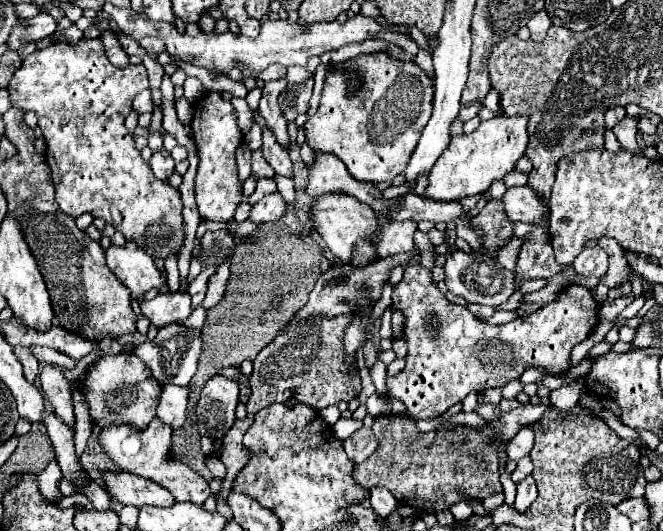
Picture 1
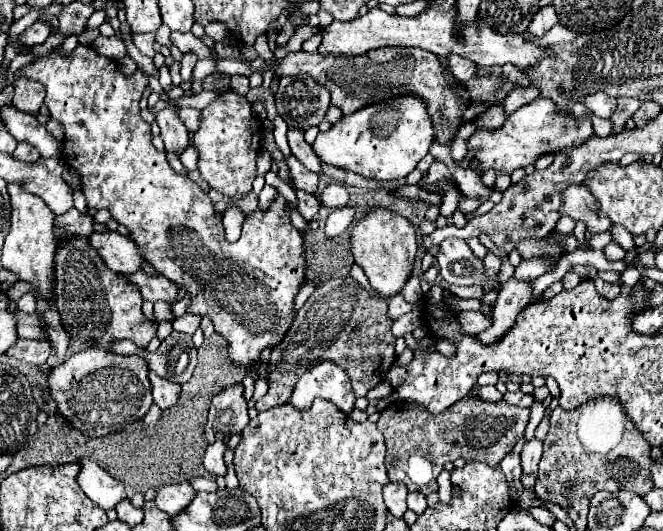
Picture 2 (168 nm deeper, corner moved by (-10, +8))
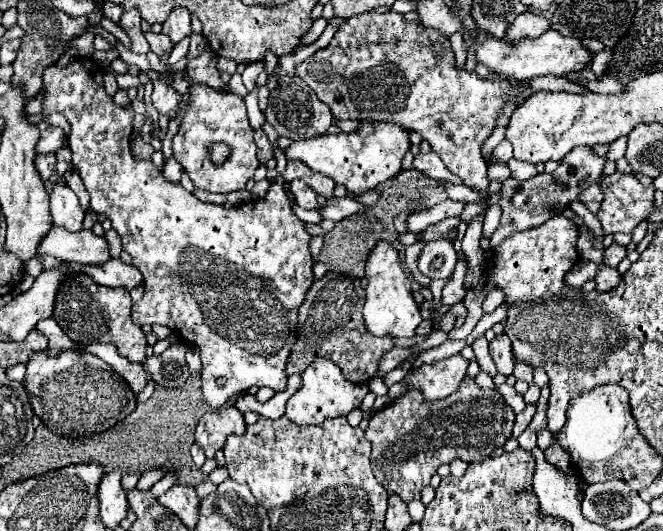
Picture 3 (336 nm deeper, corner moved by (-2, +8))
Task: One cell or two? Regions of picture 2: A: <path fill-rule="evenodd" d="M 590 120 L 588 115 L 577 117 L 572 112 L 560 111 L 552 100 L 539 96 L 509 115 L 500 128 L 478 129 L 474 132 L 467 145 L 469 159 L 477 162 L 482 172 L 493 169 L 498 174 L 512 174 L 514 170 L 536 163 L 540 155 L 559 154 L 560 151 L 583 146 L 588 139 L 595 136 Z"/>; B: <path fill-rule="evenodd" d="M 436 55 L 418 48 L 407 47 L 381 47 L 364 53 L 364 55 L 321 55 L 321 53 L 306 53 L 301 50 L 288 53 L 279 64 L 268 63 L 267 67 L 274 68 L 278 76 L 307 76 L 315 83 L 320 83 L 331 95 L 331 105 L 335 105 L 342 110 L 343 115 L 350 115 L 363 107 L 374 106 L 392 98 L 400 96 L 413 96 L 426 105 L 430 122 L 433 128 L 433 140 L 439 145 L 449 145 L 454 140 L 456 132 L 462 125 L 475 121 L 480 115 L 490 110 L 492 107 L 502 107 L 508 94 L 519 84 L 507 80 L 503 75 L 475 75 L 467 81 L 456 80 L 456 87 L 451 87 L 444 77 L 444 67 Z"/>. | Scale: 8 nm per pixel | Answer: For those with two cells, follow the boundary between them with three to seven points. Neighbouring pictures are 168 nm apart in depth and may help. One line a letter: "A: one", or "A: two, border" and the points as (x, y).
A: one
B: one

